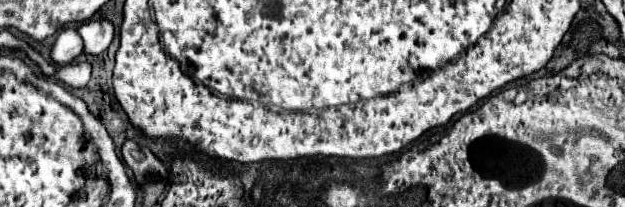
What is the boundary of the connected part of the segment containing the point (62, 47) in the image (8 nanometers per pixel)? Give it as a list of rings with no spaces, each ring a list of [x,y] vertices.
[[[66,28],[58,34],[52,46],[50,58],[54,64],[64,66],[64,64],[70,64],[80,54],[82,54],[82,38],[78,38],[78,32],[74,28]]]

